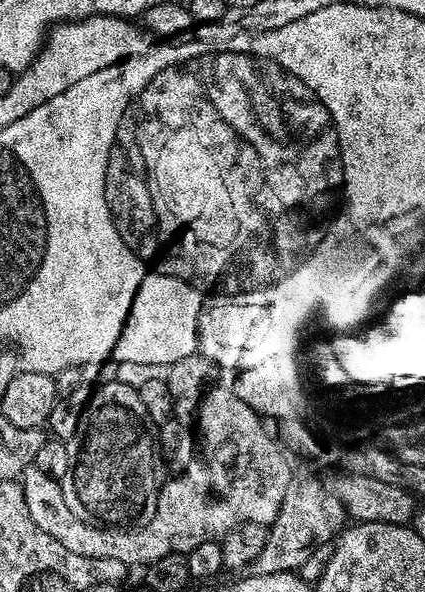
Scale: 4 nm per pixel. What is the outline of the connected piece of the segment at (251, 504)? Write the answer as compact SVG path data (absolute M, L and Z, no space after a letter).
M228 385L217 386L214 390L206 389L199 402L195 437L197 452L193 462L181 474L170 477L159 492L159 500L155 508L155 516L144 526L136 528L110 528L87 524L77 518L67 508L67 500L63 500L61 483L51 476L43 476L39 468L33 465L25 469L19 481L23 488L23 496L27 500L27 512L31 512L31 520L47 532L54 540L59 540L63 548L75 552L75 556L95 556L99 560L120 560L126 568L150 566L155 560L163 560L168 554L188 554L191 548L199 548L199 544L219 540L231 528L239 524L263 524L272 526L275 516L279 516L279 508L283 504L283 496L291 481L289 462L286 451L265 431L266 423L260 414L256 414Z

